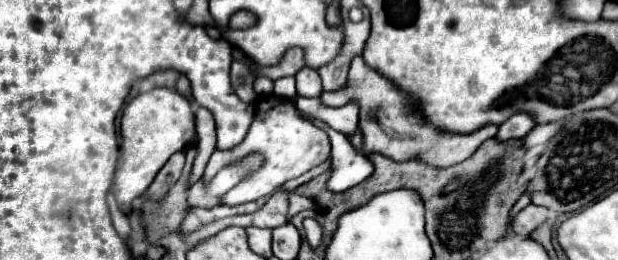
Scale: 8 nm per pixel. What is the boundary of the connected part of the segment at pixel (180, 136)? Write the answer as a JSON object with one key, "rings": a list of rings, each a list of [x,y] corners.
{"rings":[[[156,87],[148,93],[140,93],[132,99],[122,115],[122,143],[116,166],[116,175],[111,186],[118,207],[128,213],[132,209],[132,199],[140,197],[152,183],[160,167],[176,151],[184,151],[196,139],[192,105],[174,89]]]}

